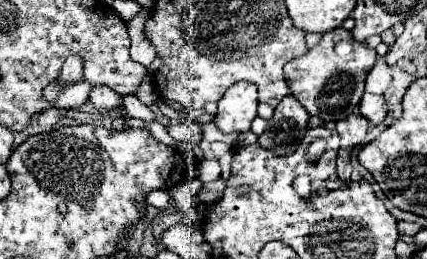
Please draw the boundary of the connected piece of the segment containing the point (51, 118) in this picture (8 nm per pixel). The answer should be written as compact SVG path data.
M49 108L49 110L45 110L45 112L39 114L39 126L51 128L51 126L55 126L55 124L61 120L61 116L63 116L63 110Z

